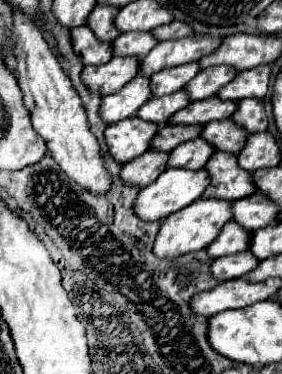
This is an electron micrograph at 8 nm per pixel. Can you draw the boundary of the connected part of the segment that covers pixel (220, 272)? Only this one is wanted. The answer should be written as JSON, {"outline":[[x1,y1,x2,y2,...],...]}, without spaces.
{"outline":[[250,250,248,252,238,252,238,254,216,258,210,264,210,274,218,282,224,282,224,280,246,276,252,268,256,268,256,264,258,264,258,258]]}

